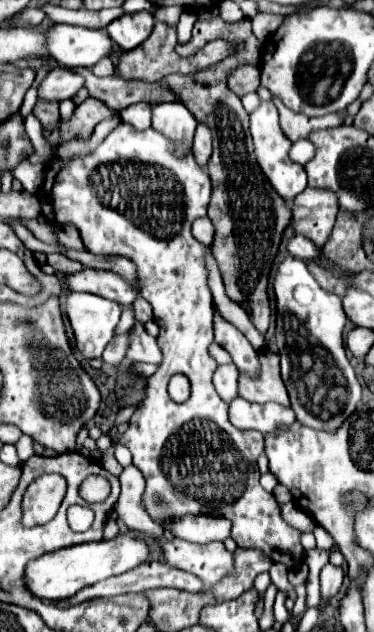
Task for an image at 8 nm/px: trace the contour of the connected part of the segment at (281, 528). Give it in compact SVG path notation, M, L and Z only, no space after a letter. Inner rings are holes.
M120 123L102 145L88 157L76 157L70 161L54 159L46 165L44 185L38 191L42 203L42 215L60 225L76 225L84 247L100 255L124 255L138 267L138 277L144 277L144 293L140 293L154 309L154 321L160 325L158 347L164 353L164 361L158 371L148 379L146 397L130 419L130 427L120 437L120 443L130 449L134 465L146 479L144 505L154 521L162 524L170 517L186 513L202 513L202 503L220 503L220 517L226 517L236 529L236 545L242 549L260 549L274 563L284 563L288 569L300 565L304 559L304 547L300 543L302 531L288 525L280 515L280 505L274 495L264 491L258 483L260 473L256 465L258 455L264 451L264 435L258 431L236 429L228 419L228 405L220 399L212 385L212 373L216 369L214 359L208 355L208 347L214 341L214 299L208 287L206 253L208 245L200 243L192 235L192 223L206 217L212 195L212 181L204 167L194 159L194 153L178 157L174 143L154 129L136 131L128 123ZM174 373L184 373L192 381L192 395L186 403L174 403L168 397L167 381Z

